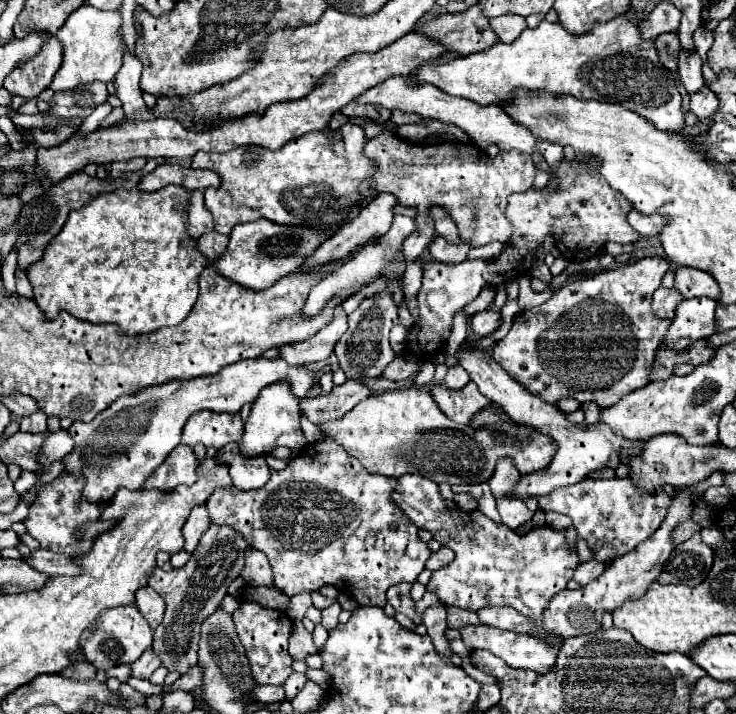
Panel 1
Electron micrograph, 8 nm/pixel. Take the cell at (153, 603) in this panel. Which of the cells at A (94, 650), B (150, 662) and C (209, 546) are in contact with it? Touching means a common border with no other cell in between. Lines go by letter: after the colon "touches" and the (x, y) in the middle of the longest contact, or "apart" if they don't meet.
A: touches (143, 617)
B: apart
C: touches (164, 604)

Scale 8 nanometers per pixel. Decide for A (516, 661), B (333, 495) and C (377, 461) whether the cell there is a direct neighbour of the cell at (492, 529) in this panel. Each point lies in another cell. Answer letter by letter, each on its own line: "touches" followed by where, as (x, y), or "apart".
A: touches (544, 640)
B: touches (400, 508)
C: touches (420, 474)

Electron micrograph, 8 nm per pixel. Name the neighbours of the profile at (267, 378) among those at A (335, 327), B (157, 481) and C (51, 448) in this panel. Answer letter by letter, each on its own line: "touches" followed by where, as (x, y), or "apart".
A: touches (289, 363)
B: touches (159, 465)
C: touches (73, 444)

